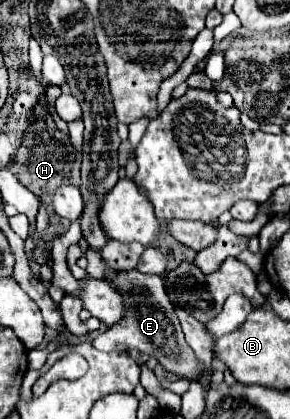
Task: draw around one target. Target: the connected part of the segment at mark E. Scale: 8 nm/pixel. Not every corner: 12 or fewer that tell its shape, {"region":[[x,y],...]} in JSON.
{"region":[[139,270],[105,278],[125,314],[97,350],[113,344],[159,358],[197,380],[201,364],[183,338],[163,278]]}

